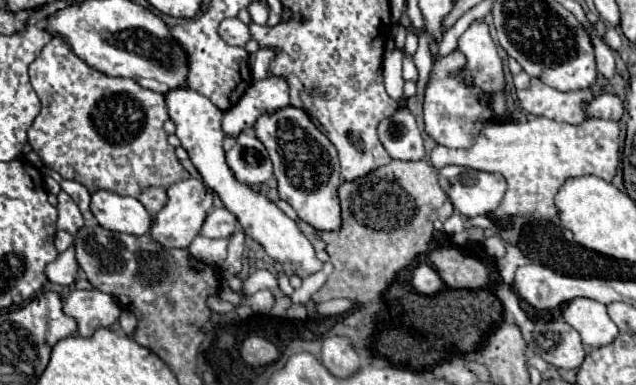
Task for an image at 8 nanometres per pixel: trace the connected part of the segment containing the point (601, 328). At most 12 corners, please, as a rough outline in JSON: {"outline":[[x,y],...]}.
{"outline":[[573,299],[563,319],[587,347],[609,345],[619,335],[607,307]]}

